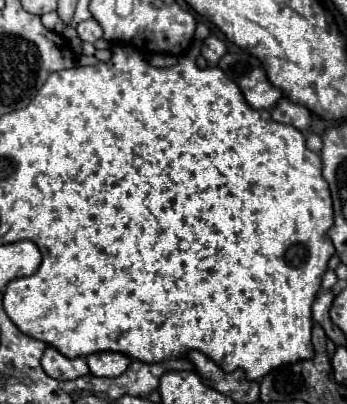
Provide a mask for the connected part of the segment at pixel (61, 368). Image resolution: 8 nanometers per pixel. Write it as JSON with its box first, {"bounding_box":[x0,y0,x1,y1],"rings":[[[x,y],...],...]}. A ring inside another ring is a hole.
{"bounding_box":[41,347,89,379],"rings":[[[47,347],[43,357],[41,357],[41,367],[45,369],[45,373],[53,379],[77,379],[83,375],[89,375],[89,367],[85,363],[85,359],[77,357],[77,359],[69,359],[65,355],[61,355],[55,347]]]}

